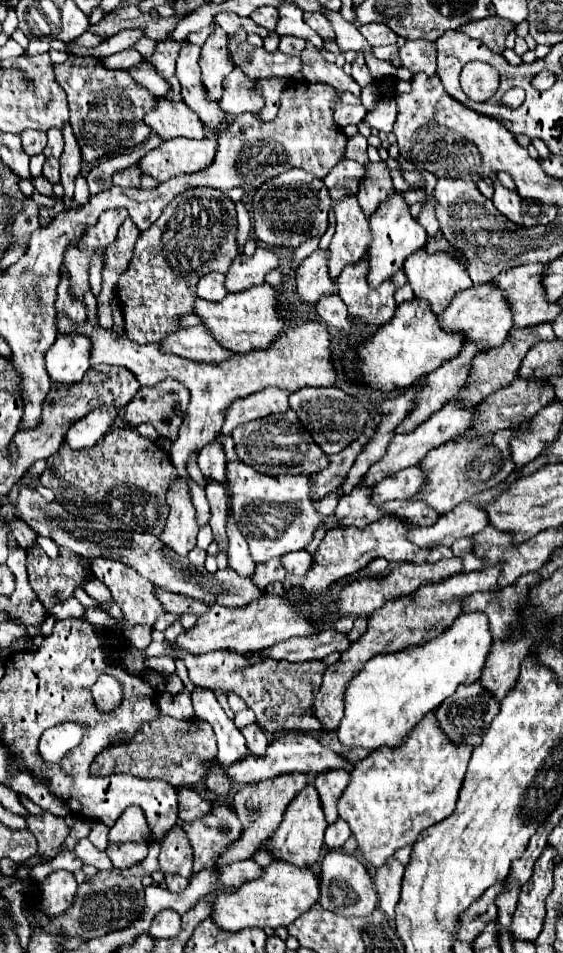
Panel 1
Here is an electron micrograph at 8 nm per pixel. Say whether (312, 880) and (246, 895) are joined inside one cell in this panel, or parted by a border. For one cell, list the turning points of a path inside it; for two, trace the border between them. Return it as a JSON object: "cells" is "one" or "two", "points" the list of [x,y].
{"cells":"one","points":[[295,886]]}

